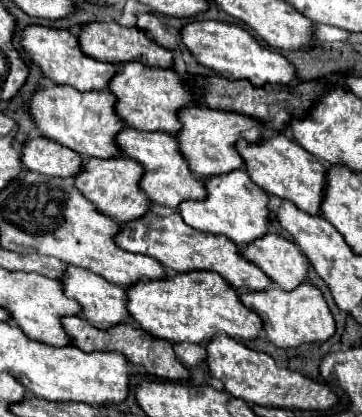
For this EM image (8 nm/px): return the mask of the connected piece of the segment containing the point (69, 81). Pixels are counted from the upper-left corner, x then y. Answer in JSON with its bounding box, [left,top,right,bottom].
[20,25,118,91]

